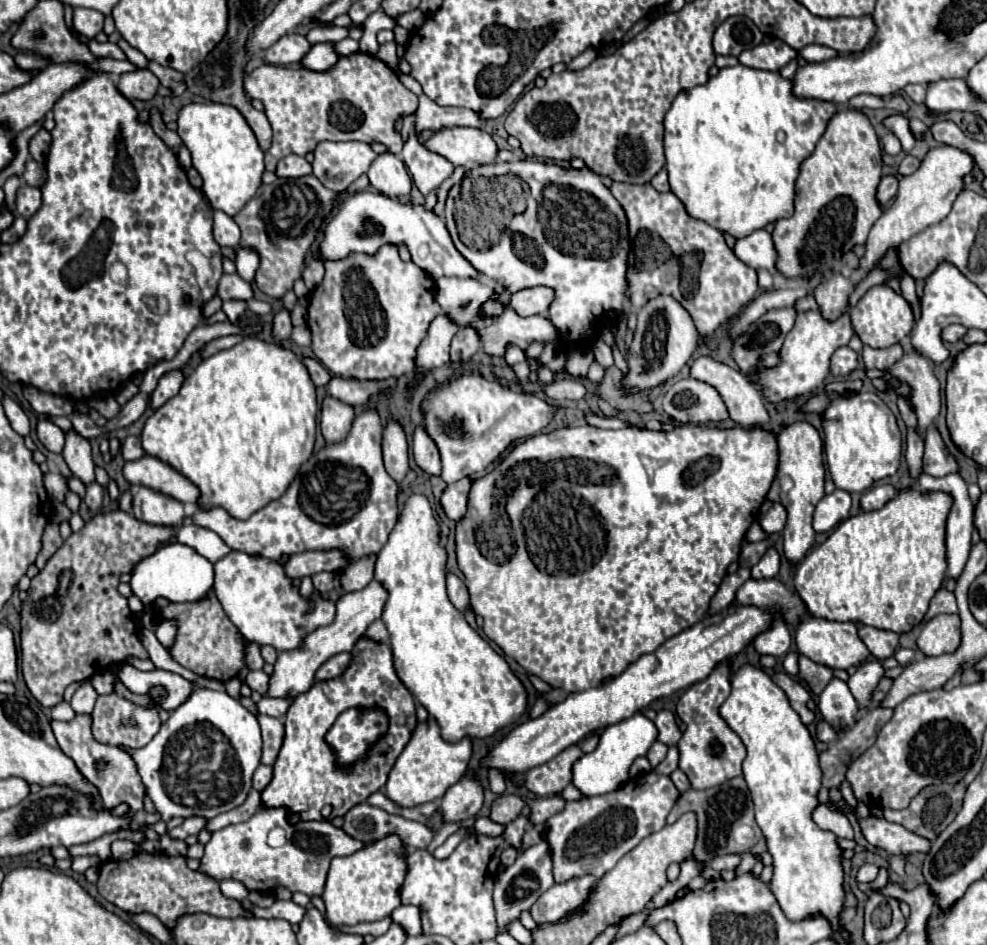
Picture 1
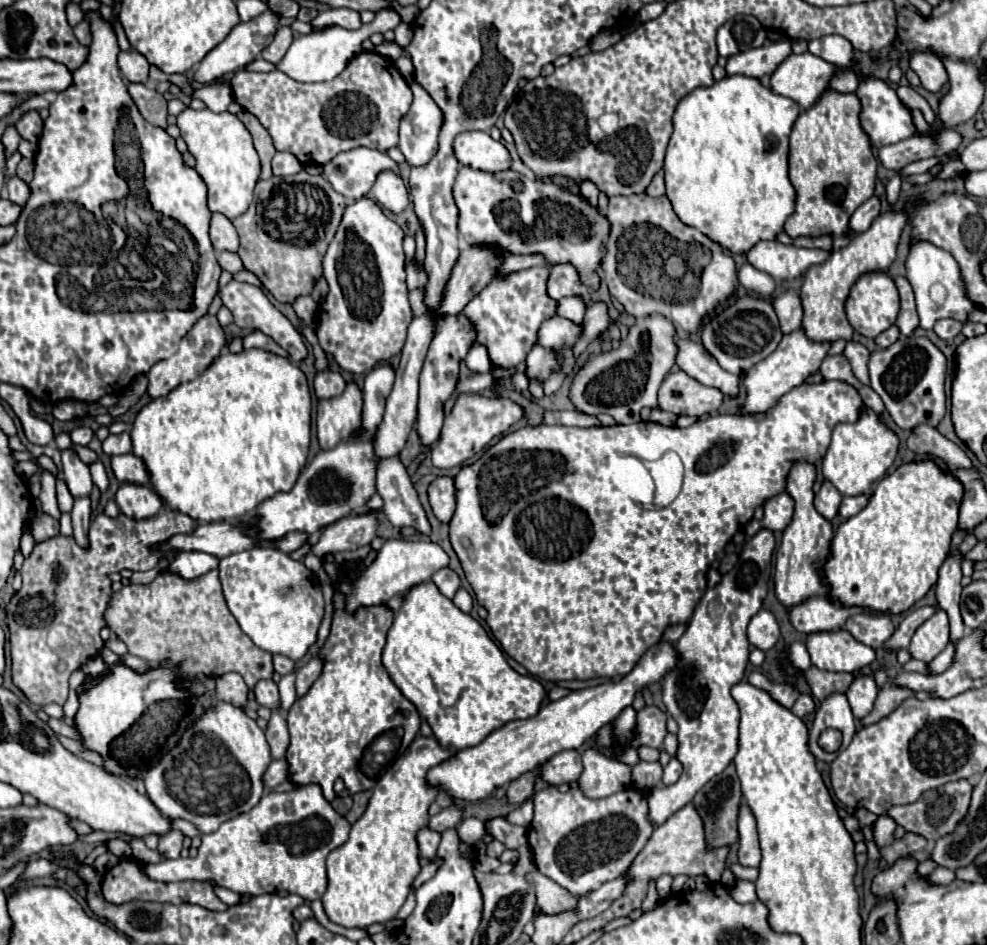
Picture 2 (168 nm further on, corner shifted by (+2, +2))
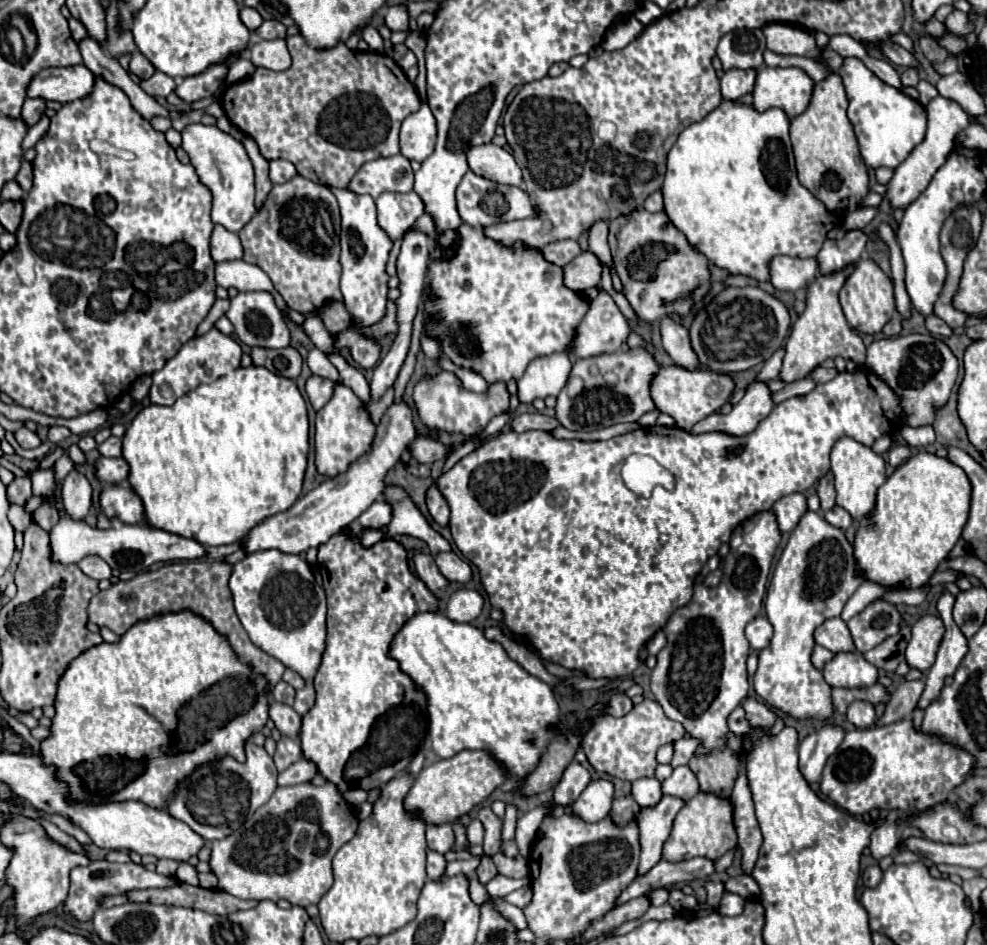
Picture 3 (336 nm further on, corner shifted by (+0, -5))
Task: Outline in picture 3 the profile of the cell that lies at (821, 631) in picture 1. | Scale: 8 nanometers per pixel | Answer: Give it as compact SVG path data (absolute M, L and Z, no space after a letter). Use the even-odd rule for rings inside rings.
M838 652L830 662L826 662L824 680L830 686L842 686L842 688L860 688L876 684L878 670L874 664L866 662L866 658L860 652Z

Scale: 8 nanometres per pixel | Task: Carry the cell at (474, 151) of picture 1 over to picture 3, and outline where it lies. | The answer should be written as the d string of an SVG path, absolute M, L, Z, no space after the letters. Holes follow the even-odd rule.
M492 142L486 146L472 146L466 158L470 170L478 176L484 176L498 184L510 184L510 186L522 184L522 172L514 156Z

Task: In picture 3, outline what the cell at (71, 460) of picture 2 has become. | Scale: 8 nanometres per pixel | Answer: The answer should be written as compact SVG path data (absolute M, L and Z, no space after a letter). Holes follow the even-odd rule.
M72 470L60 484L60 496L64 500L64 510L74 520L84 520L92 504L92 486L82 472Z

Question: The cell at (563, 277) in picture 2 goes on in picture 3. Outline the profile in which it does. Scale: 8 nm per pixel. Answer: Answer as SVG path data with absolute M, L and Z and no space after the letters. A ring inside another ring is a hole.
M582 252L564 266L564 286L582 294L600 282L600 274L600 260L592 252Z

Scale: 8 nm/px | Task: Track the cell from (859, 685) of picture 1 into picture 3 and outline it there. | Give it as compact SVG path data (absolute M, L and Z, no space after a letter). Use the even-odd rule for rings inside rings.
M864 700L852 702L852 704L848 706L846 718L848 718L856 728L870 728L870 726L874 724L874 720L876 720L874 706L870 706L870 702L864 702Z

